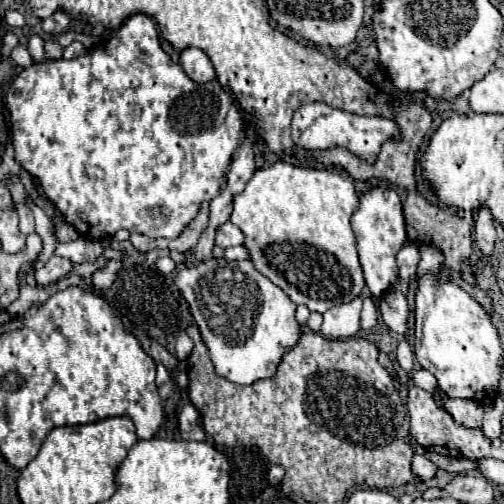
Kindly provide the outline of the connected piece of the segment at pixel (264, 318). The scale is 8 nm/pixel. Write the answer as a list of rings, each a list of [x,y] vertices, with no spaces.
[[[211,258],[197,266],[183,268],[177,274],[175,284],[191,306],[191,314],[203,334],[203,340],[209,348],[217,374],[235,384],[253,384],[255,380],[271,378],[283,354],[299,340],[299,324],[295,320],[297,306],[279,286],[275,286],[269,278],[259,274],[249,260],[227,262],[225,258]]]

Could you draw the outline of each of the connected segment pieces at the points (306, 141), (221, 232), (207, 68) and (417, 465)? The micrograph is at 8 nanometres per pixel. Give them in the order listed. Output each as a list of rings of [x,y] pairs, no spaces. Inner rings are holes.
[[[323,102],[303,104],[293,116],[293,140],[305,150],[325,150],[331,146],[343,146],[373,164],[385,140],[399,140],[397,124],[387,116],[357,116],[353,112],[331,108]]]
[[[227,220],[227,222],[225,222],[223,226],[219,226],[219,230],[215,232],[215,244],[221,246],[221,248],[239,246],[239,244],[243,244],[243,232],[241,232],[235,224],[231,224],[231,222]]]
[[[185,48],[181,52],[181,66],[193,82],[209,82],[215,76],[209,56],[199,48]]]
[[[415,454],[413,456],[411,468],[413,468],[415,478],[421,480],[421,482],[429,482],[435,476],[435,472],[437,472],[437,466],[431,460],[427,460],[425,456],[421,456],[421,454]]]

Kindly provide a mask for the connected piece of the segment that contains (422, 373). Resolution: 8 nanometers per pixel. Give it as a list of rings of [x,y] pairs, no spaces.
[[[417,370],[417,372],[411,372],[411,378],[413,378],[413,382],[419,386],[419,388],[423,388],[423,390],[427,390],[427,392],[433,392],[435,390],[435,378],[427,372],[427,370]]]

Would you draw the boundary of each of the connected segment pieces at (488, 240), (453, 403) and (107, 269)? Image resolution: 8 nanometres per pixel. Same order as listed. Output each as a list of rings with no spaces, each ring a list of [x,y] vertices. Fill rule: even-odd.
[[[486,207],[480,208],[474,226],[475,242],[485,258],[489,258],[493,252],[493,242],[495,242],[495,226],[493,224],[495,224],[495,220],[493,220],[491,212]]]
[[[445,398],[445,408],[449,414],[463,426],[467,428],[481,428],[481,418],[483,418],[483,406],[477,400],[455,400],[455,398]]]
[[[109,260],[103,268],[93,272],[93,286],[97,290],[107,290],[113,284],[119,268],[121,268],[121,260]]]

